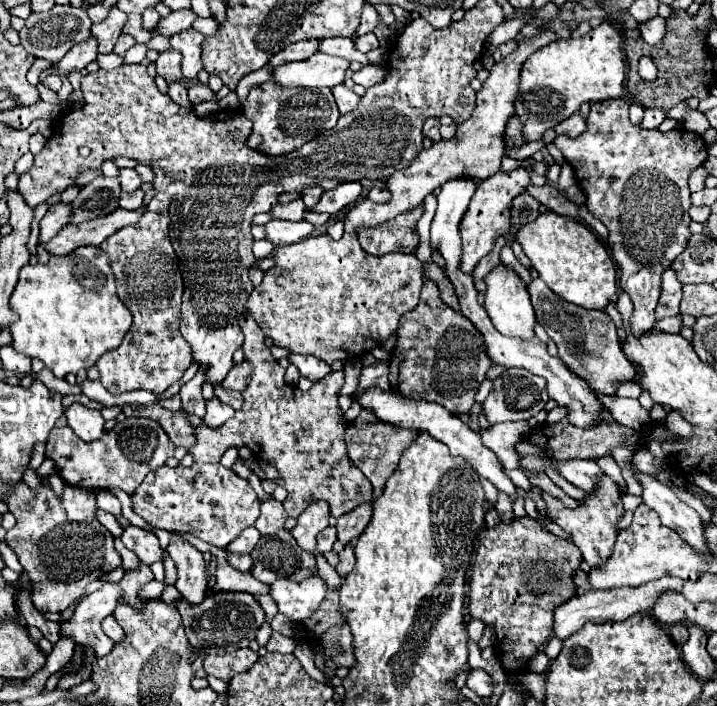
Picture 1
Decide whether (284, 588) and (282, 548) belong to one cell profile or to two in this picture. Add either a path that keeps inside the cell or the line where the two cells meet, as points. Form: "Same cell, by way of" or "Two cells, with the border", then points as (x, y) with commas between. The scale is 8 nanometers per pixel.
Two cells, with the border (271, 586), (274, 582), (277, 582), (277, 579), (282, 578), (301, 582), (316, 572)

